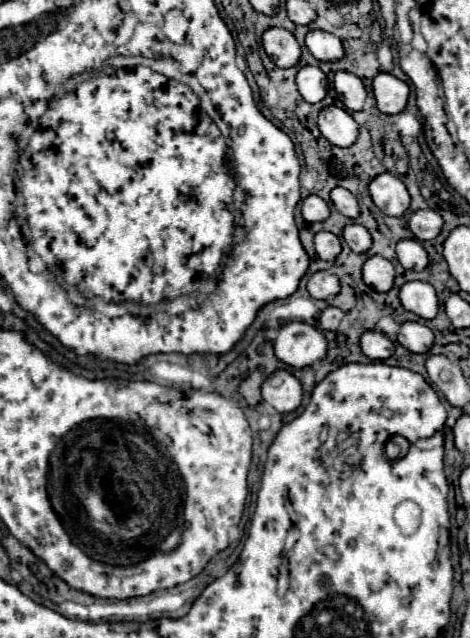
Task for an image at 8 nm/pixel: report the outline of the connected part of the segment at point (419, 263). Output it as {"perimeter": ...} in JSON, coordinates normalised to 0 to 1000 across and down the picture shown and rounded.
{"perimeter":[[[853,376],[845,382],[845,408],[866,423],[904,423],[913,414],[909,395],[891,376]]]}

